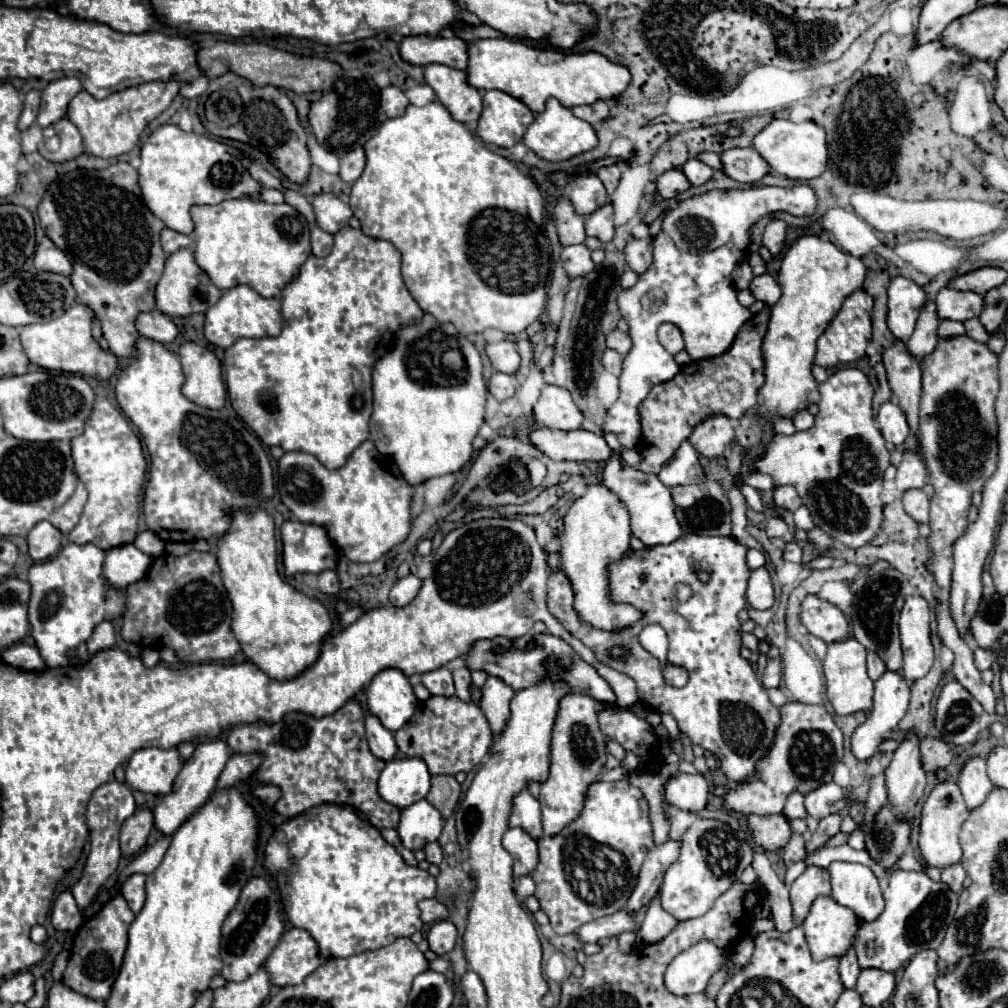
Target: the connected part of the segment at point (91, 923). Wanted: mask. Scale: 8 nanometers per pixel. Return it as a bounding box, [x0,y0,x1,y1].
[64,895,136,999]

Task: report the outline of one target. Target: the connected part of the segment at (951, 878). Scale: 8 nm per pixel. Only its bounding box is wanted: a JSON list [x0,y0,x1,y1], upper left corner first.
[942,865,966,893]

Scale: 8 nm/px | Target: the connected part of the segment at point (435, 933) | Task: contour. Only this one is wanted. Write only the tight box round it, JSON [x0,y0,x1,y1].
[428,921,458,955]

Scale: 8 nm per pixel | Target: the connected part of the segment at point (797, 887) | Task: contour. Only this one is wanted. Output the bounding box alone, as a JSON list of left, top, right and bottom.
[790,867,830,925]

